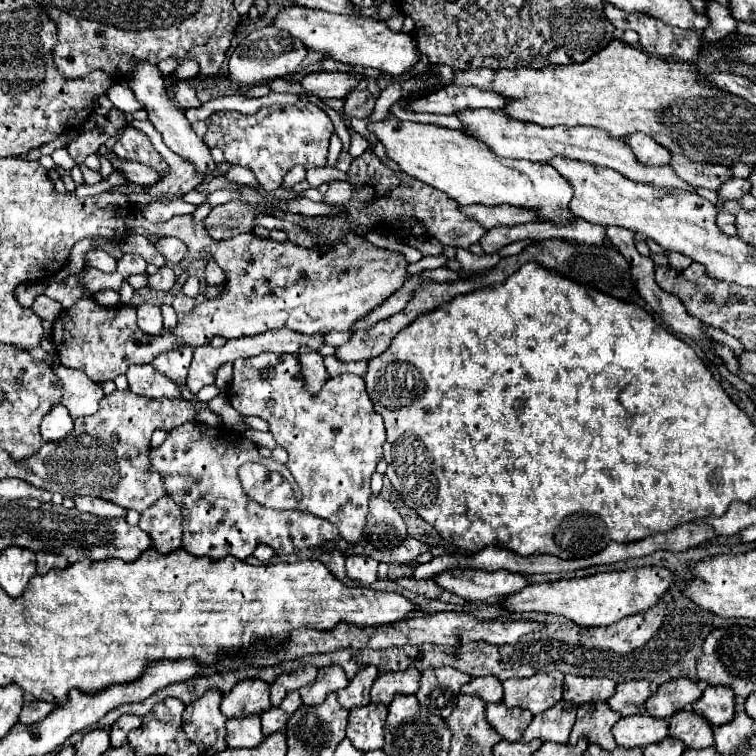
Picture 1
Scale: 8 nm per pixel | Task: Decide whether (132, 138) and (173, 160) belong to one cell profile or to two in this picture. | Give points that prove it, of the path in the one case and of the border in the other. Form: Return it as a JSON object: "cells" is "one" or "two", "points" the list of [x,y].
{"cells":"two","points":[[127,126],[135,127],[150,137],[154,149],[168,163],[170,171],[162,178]]}

